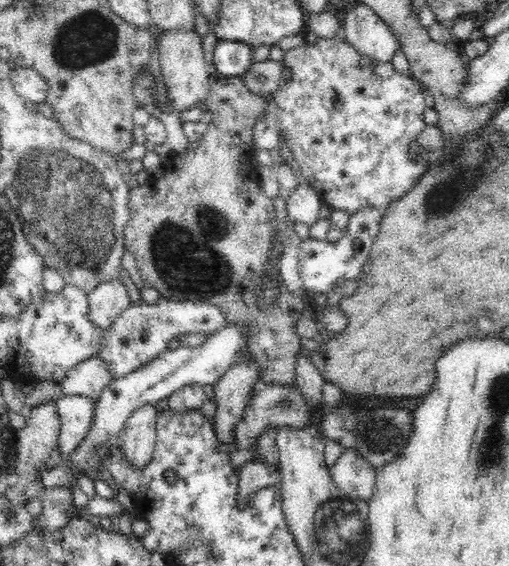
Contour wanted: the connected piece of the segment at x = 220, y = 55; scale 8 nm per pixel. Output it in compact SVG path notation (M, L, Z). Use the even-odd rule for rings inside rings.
M218 40L213 48L212 65L221 75L242 76L252 65L254 50L246 43Z

